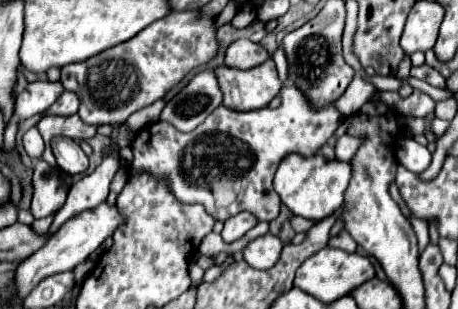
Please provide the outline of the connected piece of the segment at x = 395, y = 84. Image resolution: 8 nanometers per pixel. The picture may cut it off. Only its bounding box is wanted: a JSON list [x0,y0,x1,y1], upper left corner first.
[369,75,403,91]

